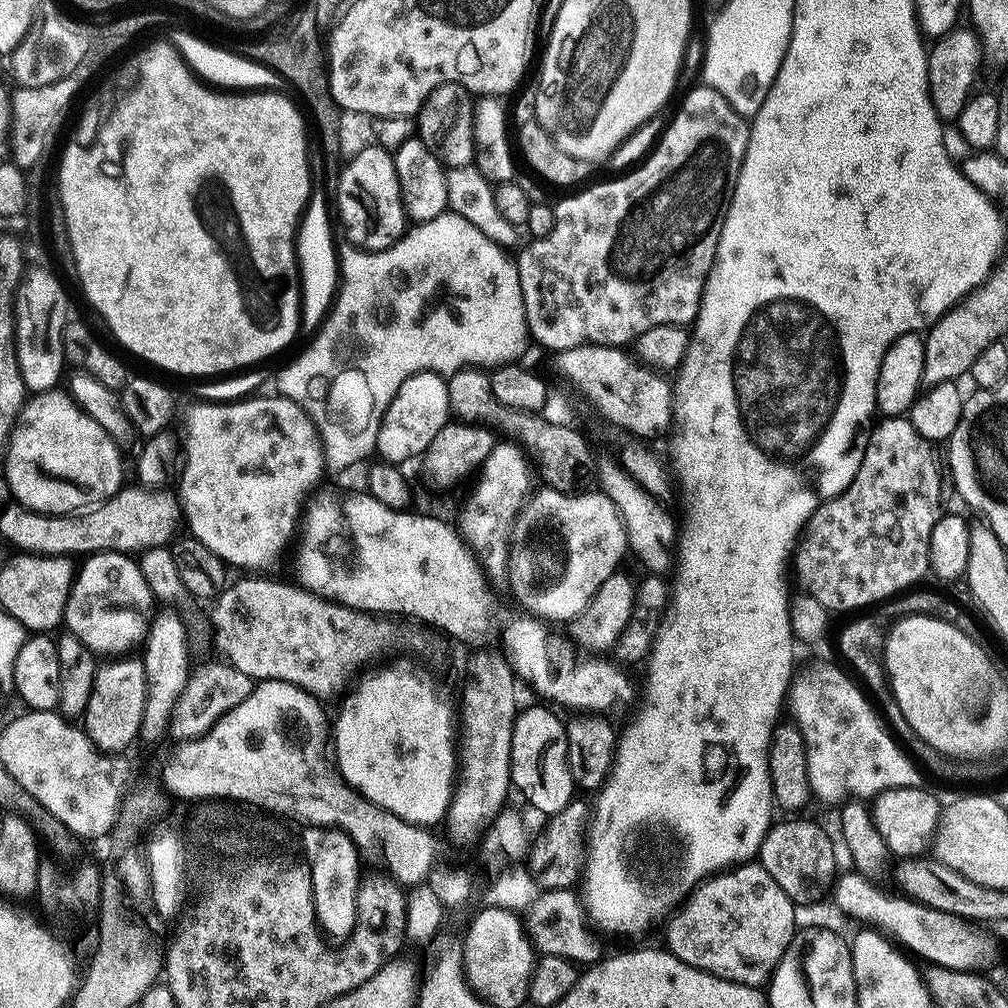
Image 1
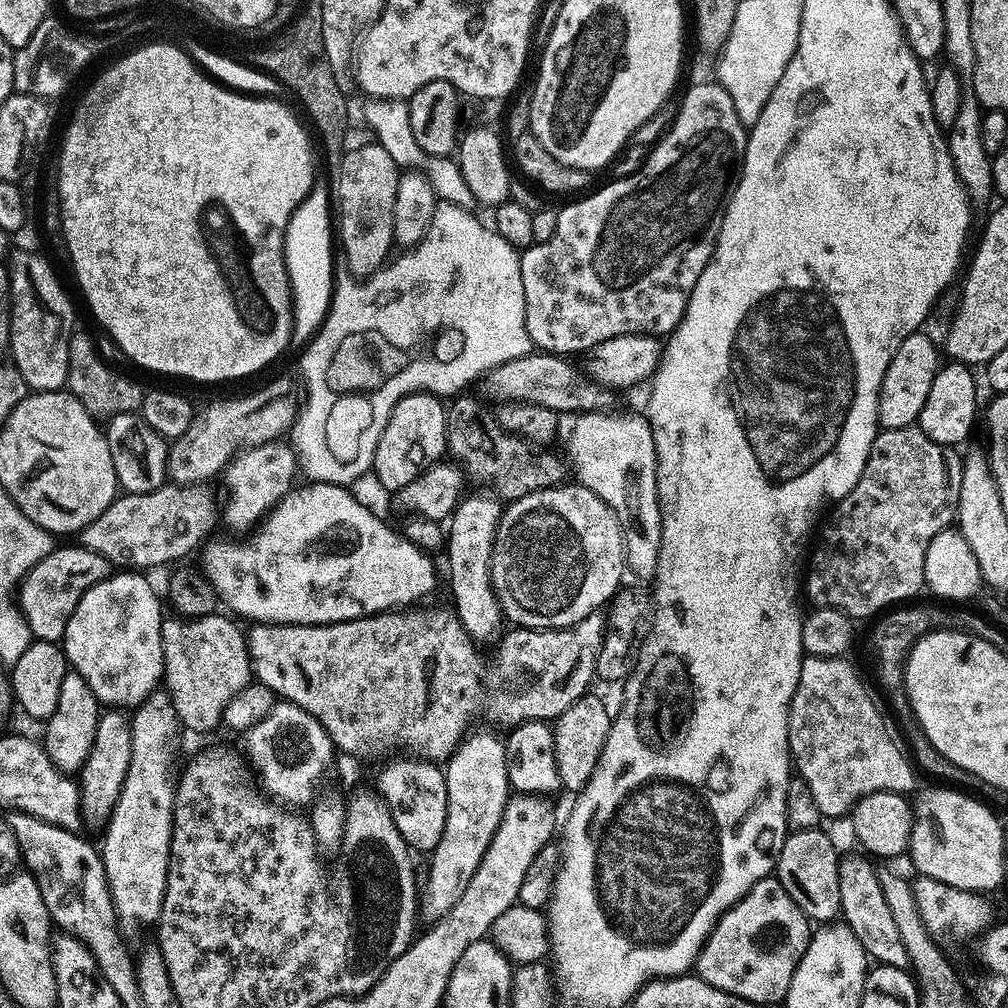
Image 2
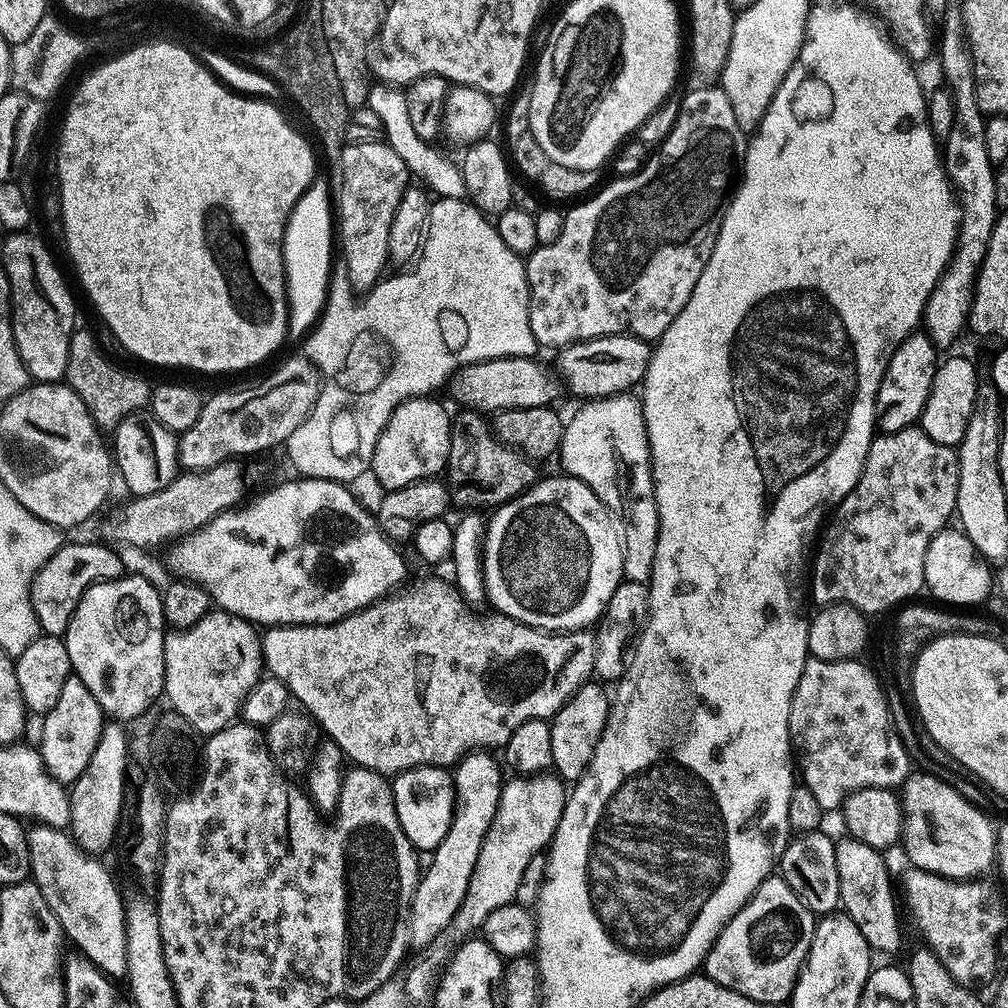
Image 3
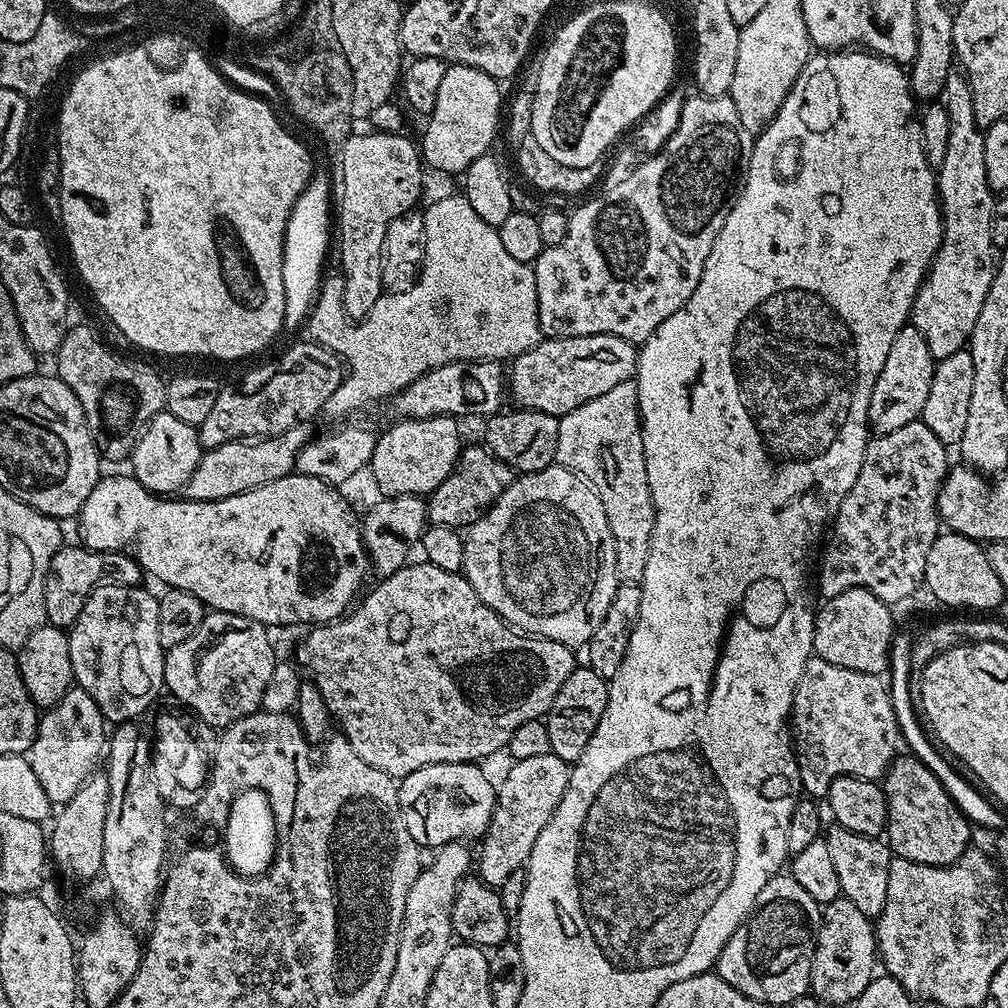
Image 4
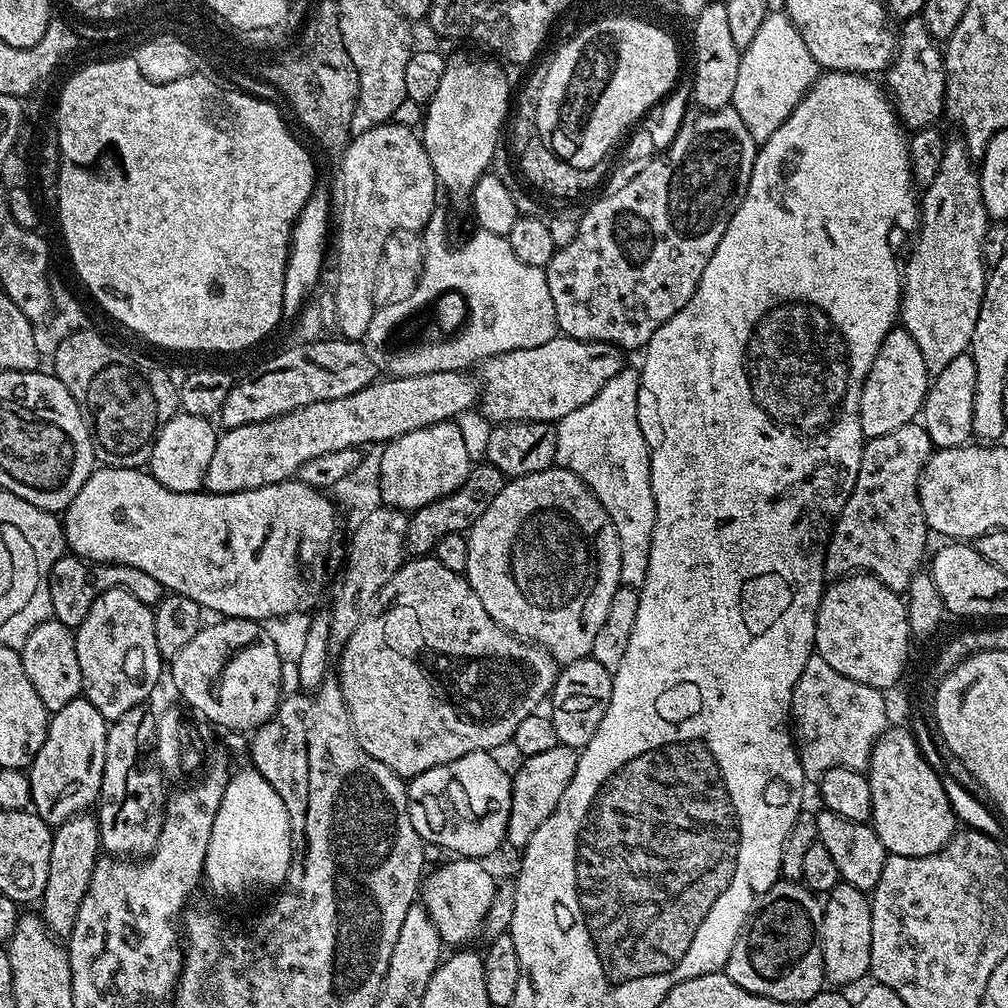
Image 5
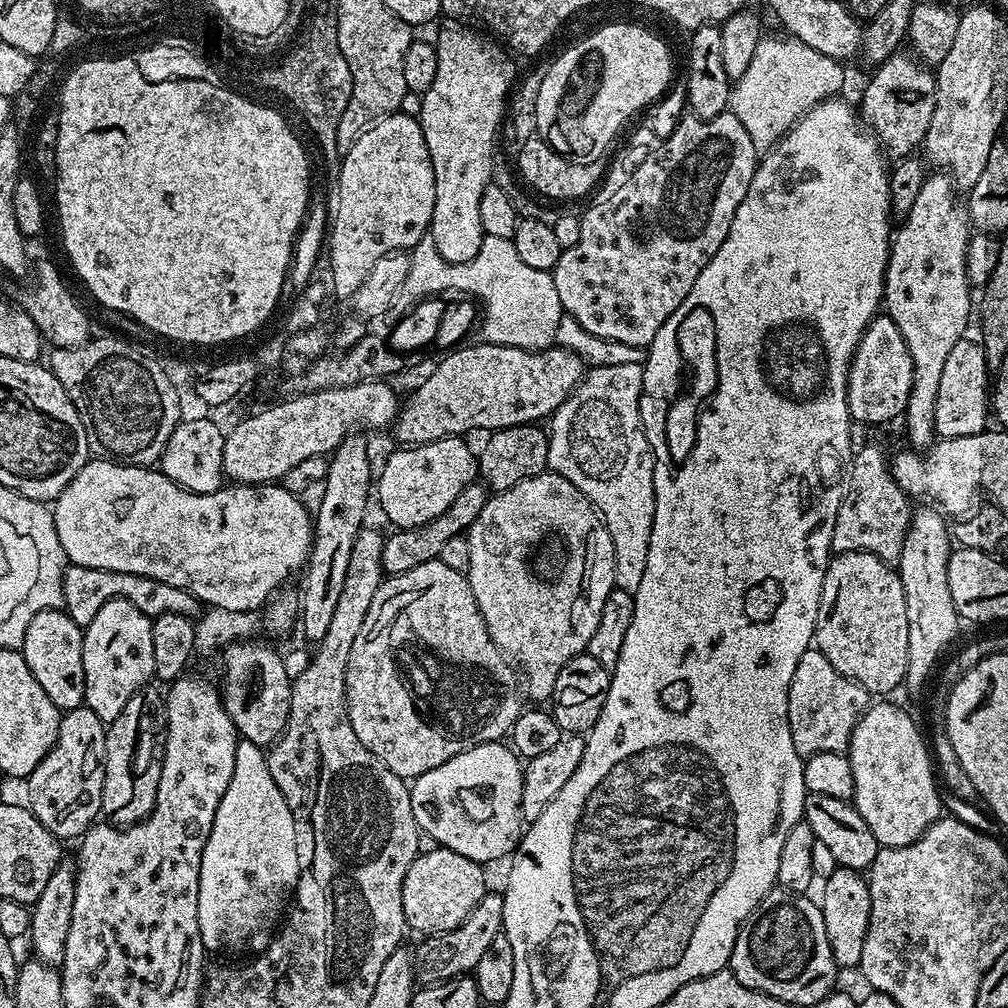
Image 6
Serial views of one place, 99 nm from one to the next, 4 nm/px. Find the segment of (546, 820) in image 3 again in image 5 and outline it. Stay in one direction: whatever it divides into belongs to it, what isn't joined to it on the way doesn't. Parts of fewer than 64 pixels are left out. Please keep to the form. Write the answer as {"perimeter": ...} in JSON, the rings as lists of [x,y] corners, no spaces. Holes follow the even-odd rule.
{"perimeter":[[[557,742],[550,750],[542,754],[523,757],[519,762],[520,769],[512,776],[512,801],[510,802],[510,818],[508,819],[507,843],[513,844],[516,850],[522,850],[534,838],[534,830],[554,814],[554,806],[558,806],[558,798],[566,794],[566,786],[570,786],[570,778],[574,778],[574,770],[578,770],[577,749]]]}

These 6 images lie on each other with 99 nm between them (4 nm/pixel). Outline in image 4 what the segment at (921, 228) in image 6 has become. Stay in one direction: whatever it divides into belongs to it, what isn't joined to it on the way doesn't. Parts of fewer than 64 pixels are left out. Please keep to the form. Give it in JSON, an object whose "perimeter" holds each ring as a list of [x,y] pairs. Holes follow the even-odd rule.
{"perimeter":[[[959,71],[949,72],[942,103],[946,118],[950,118],[950,138],[946,138],[946,158],[936,176],[940,202],[940,218],[944,222],[940,249],[928,265],[924,280],[912,299],[911,327],[926,338],[933,361],[950,358],[950,354],[965,351],[990,290],[994,271],[992,246],[992,212],[994,193],[986,182],[984,134],[974,118],[974,98],[968,77]]]}

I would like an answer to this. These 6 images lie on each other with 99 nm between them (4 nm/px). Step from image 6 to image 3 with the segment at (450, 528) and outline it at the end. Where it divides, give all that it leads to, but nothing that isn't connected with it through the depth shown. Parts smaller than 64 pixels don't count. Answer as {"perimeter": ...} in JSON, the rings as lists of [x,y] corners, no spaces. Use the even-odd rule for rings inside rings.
{"perimeter":[[[460,410],[452,420],[450,454],[446,469],[446,487],[451,507],[460,510],[495,510],[519,496],[525,488],[536,483],[538,473],[525,457],[514,448],[507,448],[495,439],[483,424],[481,413]],[[532,467],[532,468],[531,468]]]}

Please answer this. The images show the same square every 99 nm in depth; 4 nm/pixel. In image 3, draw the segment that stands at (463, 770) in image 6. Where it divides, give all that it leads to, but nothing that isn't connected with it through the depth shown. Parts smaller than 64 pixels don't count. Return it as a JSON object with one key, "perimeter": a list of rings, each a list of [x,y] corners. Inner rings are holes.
{"perimeter":[[[410,768],[407,772],[399,773],[391,781],[392,797],[396,813],[400,815],[402,830],[408,833],[408,840],[412,847],[424,850],[428,844],[435,848],[440,845],[440,840],[452,825],[453,813],[458,803],[456,785],[450,782],[450,776],[444,768]]]}

